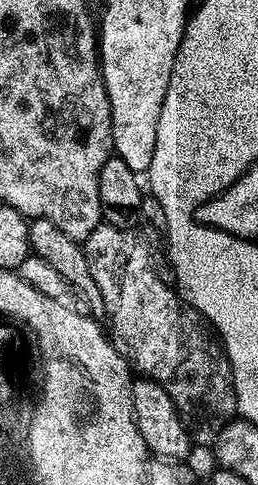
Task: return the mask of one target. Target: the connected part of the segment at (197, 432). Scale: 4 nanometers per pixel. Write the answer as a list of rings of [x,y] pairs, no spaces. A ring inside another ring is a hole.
[[[103,222],[96,230],[92,230],[92,234],[88,234],[84,247],[92,278],[96,278],[96,286],[100,286],[100,298],[104,298],[108,335],[115,350],[139,377],[155,380],[164,386],[164,390],[168,390],[168,398],[172,398],[195,445],[213,445],[220,430],[224,430],[224,426],[235,419],[238,410],[230,359],[226,357],[225,347],[214,329],[207,324],[199,309],[187,303],[171,285],[156,278],[146,241],[137,231]]]

